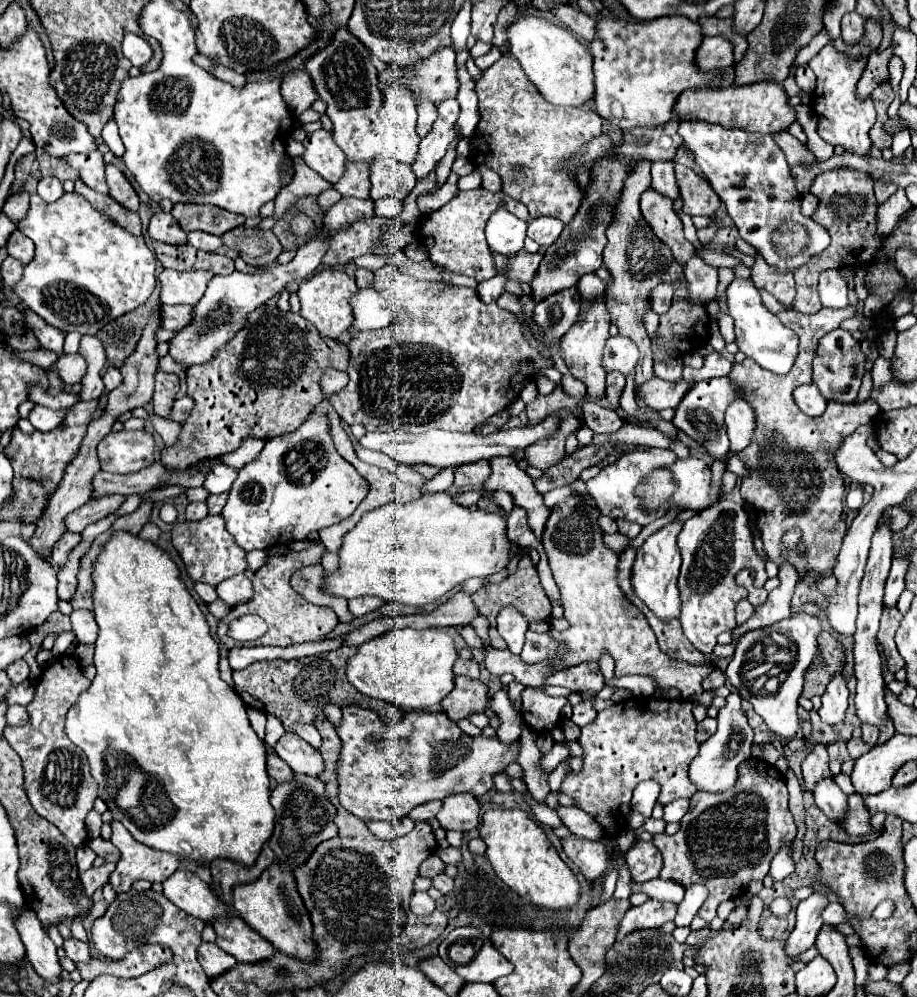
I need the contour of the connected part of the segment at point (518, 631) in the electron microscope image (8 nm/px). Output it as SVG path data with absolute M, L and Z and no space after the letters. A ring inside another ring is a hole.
M503 606L497 616L497 630L513 654L521 654L527 632L527 618L515 606Z

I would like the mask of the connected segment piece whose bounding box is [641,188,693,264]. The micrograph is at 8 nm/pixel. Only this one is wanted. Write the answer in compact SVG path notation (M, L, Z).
M649 188L641 196L641 214L655 230L655 236L659 236L673 250L679 264L685 264L693 256L693 246L685 240L681 218L673 212L673 202L669 198Z

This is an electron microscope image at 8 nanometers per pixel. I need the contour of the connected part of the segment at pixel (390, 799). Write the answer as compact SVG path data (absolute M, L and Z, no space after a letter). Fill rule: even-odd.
M347 706L343 708L343 720L337 726L337 734L343 742L341 764L339 764L339 800L355 816L363 820L401 820L411 808L425 804L429 800L443 800L449 794L473 794L483 796L493 790L493 776L505 772L505 768L517 760L521 744L501 742L497 736L467 736L459 730L447 714L437 710L415 710L407 712L401 722L385 724L375 712Z

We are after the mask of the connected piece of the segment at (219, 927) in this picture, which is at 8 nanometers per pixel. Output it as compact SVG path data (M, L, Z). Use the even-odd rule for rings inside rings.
M221 916L211 924L217 934L217 946L235 956L237 962L259 962L271 958L275 952L273 944L259 936L239 916Z

